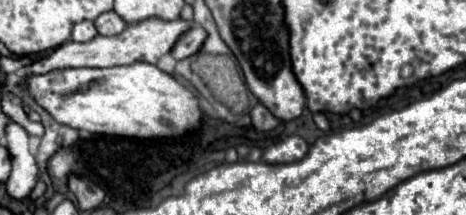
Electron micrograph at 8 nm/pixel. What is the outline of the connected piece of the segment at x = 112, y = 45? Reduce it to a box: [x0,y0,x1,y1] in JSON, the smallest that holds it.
[26,18,192,74]

